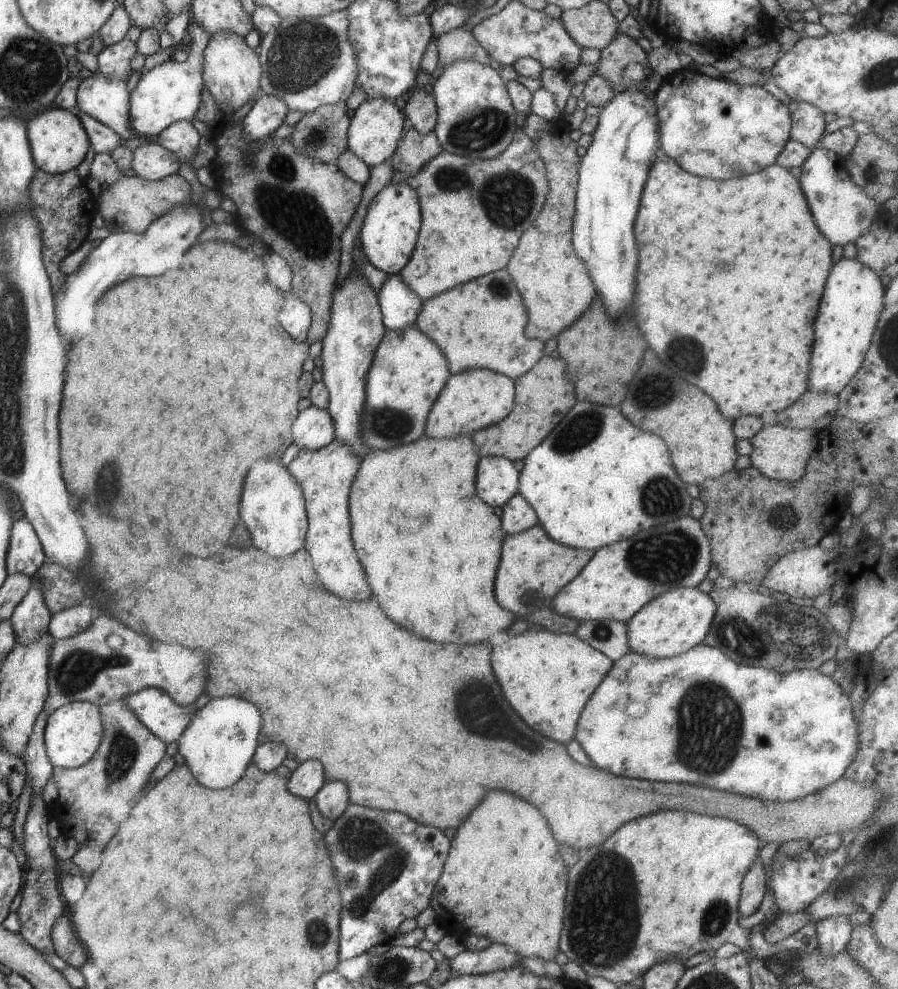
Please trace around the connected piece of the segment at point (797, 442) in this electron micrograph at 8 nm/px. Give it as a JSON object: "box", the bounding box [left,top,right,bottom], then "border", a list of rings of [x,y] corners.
{"box":[748,424,818,481],"border":[[[779,424],[761,427],[748,438],[753,447],[749,455],[751,466],[776,481],[798,481],[803,476],[809,455],[818,445],[816,433],[811,429],[792,429]]]}

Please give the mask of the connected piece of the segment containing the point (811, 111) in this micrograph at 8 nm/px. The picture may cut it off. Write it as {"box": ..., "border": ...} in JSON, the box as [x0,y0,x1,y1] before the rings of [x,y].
{"box":[786,101,825,149],"border":[[[791,101],[786,107],[791,121],[790,139],[808,149],[817,146],[825,132],[823,113],[816,106],[803,101]]]}

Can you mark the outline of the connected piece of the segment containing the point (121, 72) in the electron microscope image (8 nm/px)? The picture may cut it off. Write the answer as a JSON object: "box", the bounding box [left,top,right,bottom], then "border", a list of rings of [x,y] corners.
{"box":[74,36,143,141],"border":[[[126,36],[111,46],[103,47],[96,54],[97,69],[92,72],[91,76],[79,81],[76,92],[76,106],[74,110],[85,113],[91,118],[98,120],[101,124],[108,126],[124,141],[132,137],[143,137],[129,126],[127,74],[132,70],[129,62],[131,62],[135,52],[135,43],[131,42]]]}

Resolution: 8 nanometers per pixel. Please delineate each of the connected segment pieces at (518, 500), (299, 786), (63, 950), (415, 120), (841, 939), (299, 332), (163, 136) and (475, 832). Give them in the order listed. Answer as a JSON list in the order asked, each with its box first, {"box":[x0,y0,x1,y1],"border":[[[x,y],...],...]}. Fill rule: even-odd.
[{"box":[500,492,538,532],"border":[[[517,492],[502,507],[500,525],[503,532],[519,532],[538,523],[537,515]]]},{"box":[287,760,323,800],"border":[[[307,760],[299,764],[293,774],[287,780],[287,790],[299,798],[309,800],[313,794],[321,788],[323,780],[323,768],[317,760]]]},{"box":[50,916,87,970],"border":[[[65,916],[59,917],[52,926],[50,934],[55,954],[69,966],[78,970],[87,963],[83,946],[71,930]]]},{"box":[404,88,436,133],"border":[[[411,88],[404,106],[404,116],[417,132],[428,133],[436,123],[436,104],[431,93],[425,89]]]},{"box":[815,915,852,955],"border":[[[829,915],[815,923],[817,949],[822,955],[834,955],[844,950],[850,939],[852,923],[849,917]]]},{"box":[277,296,311,342],"border":[[[285,296],[285,302],[277,314],[277,324],[291,336],[295,342],[305,342],[309,330],[311,311],[307,303],[293,296]]]},{"box":[156,120,200,164],"border":[[[176,120],[156,135],[156,142],[163,148],[174,152],[180,163],[183,159],[190,158],[191,164],[196,154],[197,141],[200,136],[191,123],[192,120]]]},{"box":[429,790,567,961],"border":[[[489,790],[477,808],[473,808],[473,812],[455,830],[449,856],[445,859],[441,876],[429,897],[429,907],[434,910],[435,920],[442,930],[461,939],[475,932],[475,918],[485,918],[485,912],[489,910],[487,906],[501,906],[491,908],[489,912],[495,916],[497,910],[497,916],[515,916],[521,920],[513,920],[515,924],[509,924],[505,934],[501,932],[489,938],[503,942],[509,951],[515,951],[521,957],[537,956],[546,961],[553,960],[562,929],[565,874],[567,868],[557,852],[557,842],[553,840],[553,834],[549,832],[547,822],[537,812],[537,808],[509,792]],[[479,880],[505,880],[505,884],[483,882],[479,886]],[[495,886],[497,892],[499,886],[509,890],[503,890],[503,894],[495,898],[495,890],[491,890]],[[461,896],[465,900],[461,900]],[[483,900],[493,904],[485,904]],[[497,900],[501,900],[501,904]]]}]

